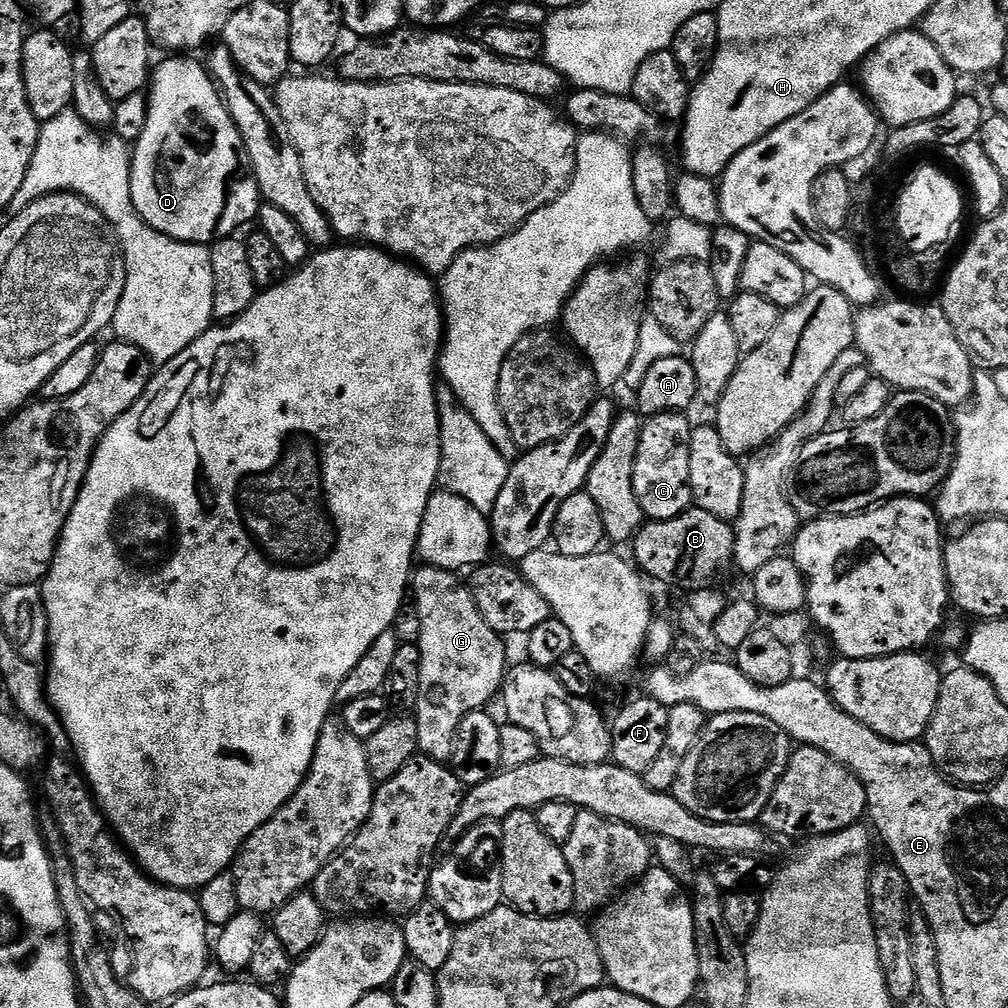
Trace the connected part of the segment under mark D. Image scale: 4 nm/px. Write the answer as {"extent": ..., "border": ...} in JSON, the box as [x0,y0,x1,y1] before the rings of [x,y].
{"extent":[131,54,262,246],"border":[[[176,54],[172,60],[155,65],[147,89],[148,117],[140,137],[131,149],[132,201],[138,214],[154,230],[166,234],[184,244],[211,246],[227,236],[236,236],[243,224],[257,219],[262,205],[260,187],[247,152],[244,138],[230,114],[228,105],[211,71],[196,60],[187,60],[184,54]]]}

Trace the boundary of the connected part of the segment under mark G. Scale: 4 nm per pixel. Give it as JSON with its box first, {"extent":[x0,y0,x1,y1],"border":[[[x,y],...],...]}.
{"extent":[410,566,510,761],"border":[[[420,566],[410,577],[411,595],[416,595],[414,607],[420,619],[420,686],[414,715],[418,726],[420,752],[431,760],[443,761],[451,753],[456,731],[466,718],[466,714],[478,712],[489,707],[492,699],[501,695],[504,678],[508,674],[510,661],[504,649],[505,637],[496,632],[482,618],[472,597],[472,589],[459,580],[455,571],[446,568]]]}

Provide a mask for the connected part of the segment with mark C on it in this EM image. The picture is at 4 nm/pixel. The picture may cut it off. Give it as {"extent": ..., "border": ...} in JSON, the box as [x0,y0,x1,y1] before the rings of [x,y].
{"extent":[634,412,694,521],"border":[[[663,412],[644,420],[642,434],[638,440],[638,454],[634,460],[634,492],[638,494],[638,504],[642,506],[649,521],[678,518],[678,514],[693,507],[690,486],[690,438],[694,424],[686,417],[684,412]]]}

